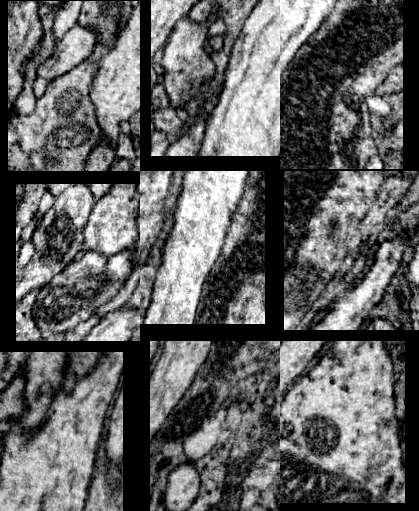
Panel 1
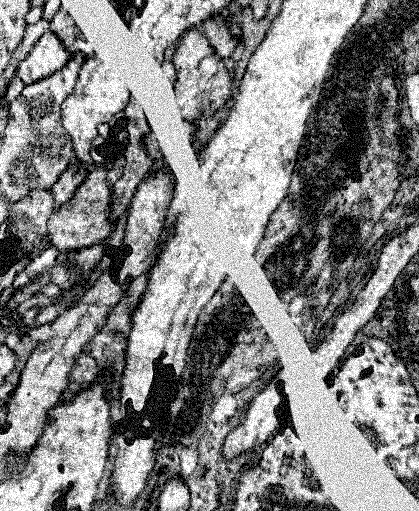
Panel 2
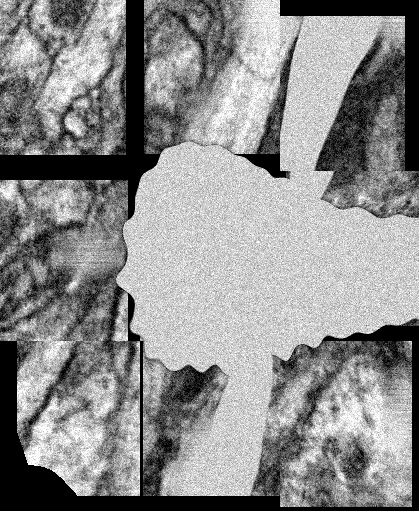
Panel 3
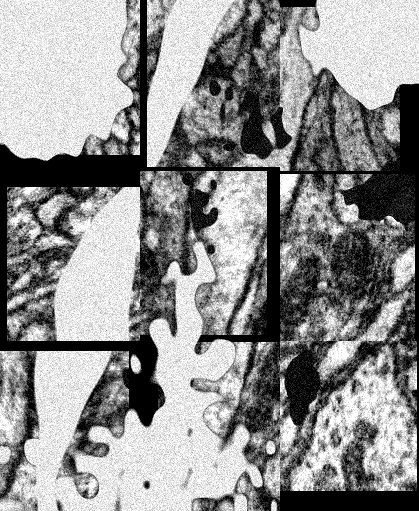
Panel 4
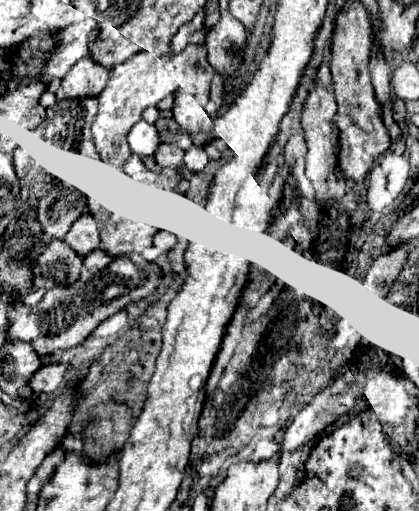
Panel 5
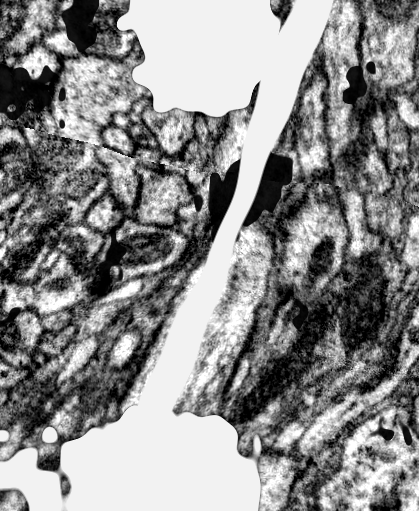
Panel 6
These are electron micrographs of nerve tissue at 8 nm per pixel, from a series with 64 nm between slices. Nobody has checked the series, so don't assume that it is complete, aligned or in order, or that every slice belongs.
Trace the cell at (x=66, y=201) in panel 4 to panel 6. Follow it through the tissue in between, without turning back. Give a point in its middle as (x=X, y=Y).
(x=105, y=219)

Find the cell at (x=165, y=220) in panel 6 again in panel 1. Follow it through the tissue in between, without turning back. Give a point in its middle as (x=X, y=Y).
(x=114, y=220)

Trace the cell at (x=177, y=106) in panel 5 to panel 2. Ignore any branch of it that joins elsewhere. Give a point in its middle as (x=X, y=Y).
(x=202, y=87)

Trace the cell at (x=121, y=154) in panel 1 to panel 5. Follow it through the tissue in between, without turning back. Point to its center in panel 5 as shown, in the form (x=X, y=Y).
(x=144, y=139)

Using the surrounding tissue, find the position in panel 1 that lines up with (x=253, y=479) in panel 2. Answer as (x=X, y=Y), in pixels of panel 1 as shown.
(x=276, y=462)

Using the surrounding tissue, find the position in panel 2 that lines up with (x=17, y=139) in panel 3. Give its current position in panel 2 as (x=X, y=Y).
(x=50, y=175)

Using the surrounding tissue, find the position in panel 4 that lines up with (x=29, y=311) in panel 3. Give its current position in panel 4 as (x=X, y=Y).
(x=25, y=298)

